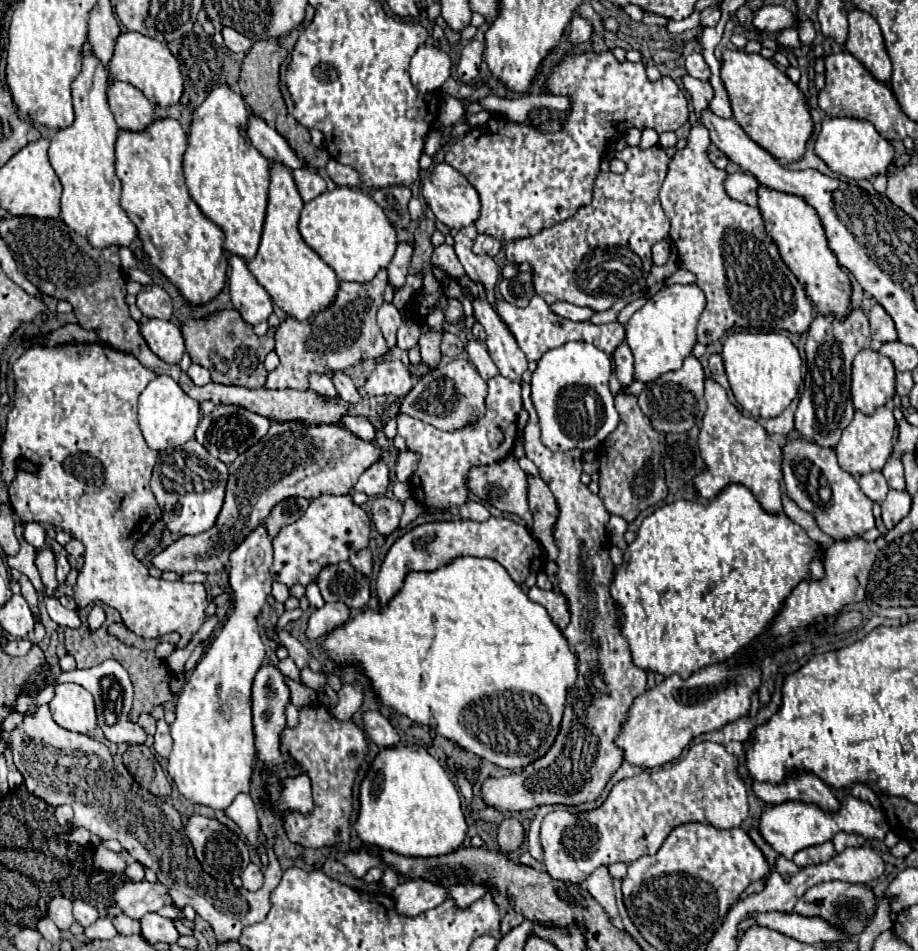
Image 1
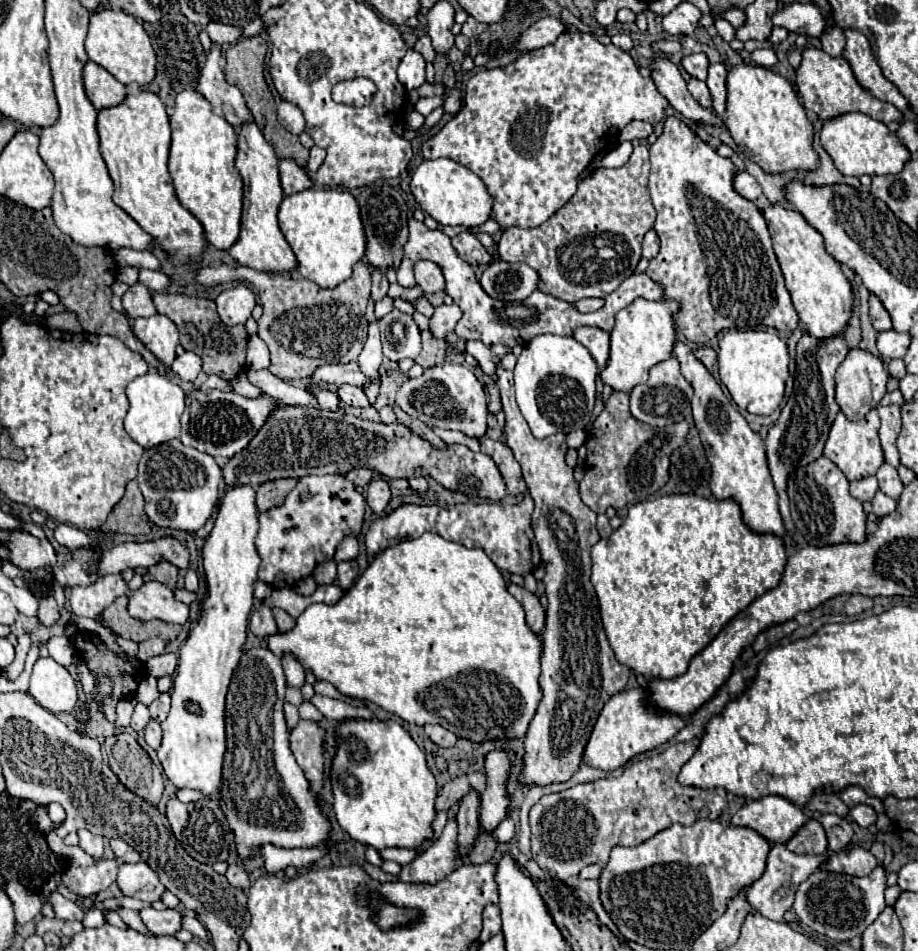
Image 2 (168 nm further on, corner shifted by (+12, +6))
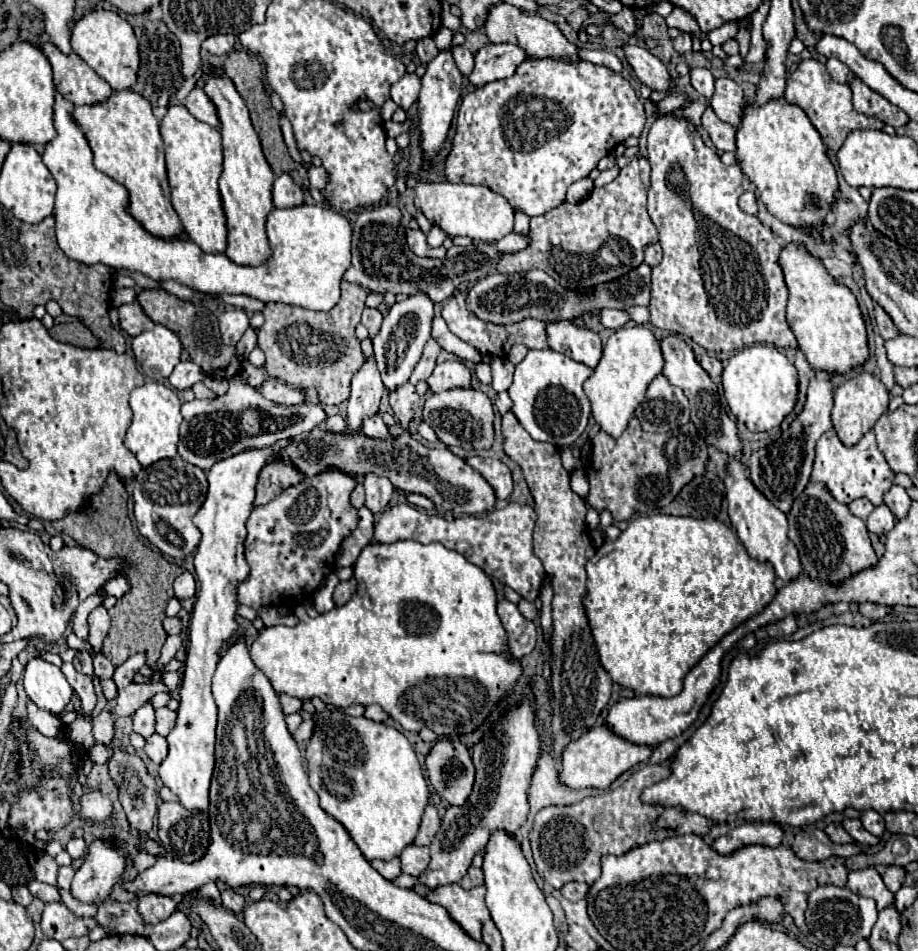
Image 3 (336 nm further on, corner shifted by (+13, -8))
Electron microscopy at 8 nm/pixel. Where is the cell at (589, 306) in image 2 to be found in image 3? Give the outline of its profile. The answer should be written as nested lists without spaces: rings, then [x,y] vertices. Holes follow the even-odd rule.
[[[603,310],[599,312],[599,318],[601,318],[601,324],[611,330],[619,330],[631,320],[625,310]]]

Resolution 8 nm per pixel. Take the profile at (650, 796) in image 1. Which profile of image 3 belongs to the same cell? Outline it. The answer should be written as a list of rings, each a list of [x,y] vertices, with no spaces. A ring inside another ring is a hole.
[[[653,764],[639,768],[619,788],[599,796],[589,796],[575,806],[547,806],[537,812],[533,830],[529,834],[533,858],[545,884],[561,888],[567,882],[593,884],[601,876],[601,848],[603,854],[625,854],[631,848],[651,840],[665,840],[679,834],[705,836],[711,822],[701,814],[689,814],[681,808],[661,808],[641,802],[643,788],[669,776],[667,764]]]

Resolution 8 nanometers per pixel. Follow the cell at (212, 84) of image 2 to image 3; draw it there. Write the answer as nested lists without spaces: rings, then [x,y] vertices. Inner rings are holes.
[[[197,84],[191,94],[185,98],[185,108],[201,122],[217,128],[219,126],[219,120],[217,120],[217,110],[213,106],[213,102],[205,96],[201,84]]]

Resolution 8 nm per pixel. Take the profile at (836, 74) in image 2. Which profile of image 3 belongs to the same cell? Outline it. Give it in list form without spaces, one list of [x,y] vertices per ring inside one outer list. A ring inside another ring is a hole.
[[[815,58],[803,60],[797,66],[797,70],[789,74],[787,90],[785,90],[785,100],[789,104],[795,104],[795,106],[805,110],[805,114],[811,120],[811,124],[819,130],[819,134],[823,136],[825,144],[833,152],[837,152],[841,148],[843,140],[853,130],[879,130],[879,128],[883,128],[883,122],[879,122],[877,118],[867,118],[867,116],[863,116],[863,114],[853,110],[851,88],[847,84],[839,84],[839,82],[831,80],[831,76],[825,70],[825,64],[821,64]]]

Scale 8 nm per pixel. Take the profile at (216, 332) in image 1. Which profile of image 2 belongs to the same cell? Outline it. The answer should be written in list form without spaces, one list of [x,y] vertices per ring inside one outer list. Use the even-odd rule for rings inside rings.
[[[154,294],[154,306],[160,314],[168,316],[180,332],[180,344],[184,350],[192,350],[202,358],[202,370],[206,374],[216,374],[224,380],[236,378],[236,374],[246,372],[246,346],[248,332],[244,326],[224,326],[220,322],[216,304],[206,298],[192,298],[186,294]]]

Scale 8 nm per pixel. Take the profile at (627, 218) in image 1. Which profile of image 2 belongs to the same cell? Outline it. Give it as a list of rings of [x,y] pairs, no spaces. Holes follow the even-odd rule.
[[[636,144],[630,160],[616,170],[596,168],[586,176],[572,200],[542,226],[532,230],[508,228],[498,242],[500,260],[524,262],[540,274],[538,290],[554,298],[576,302],[580,298],[604,298],[624,278],[632,276],[644,234],[654,226],[656,210],[648,194],[648,146]]]

